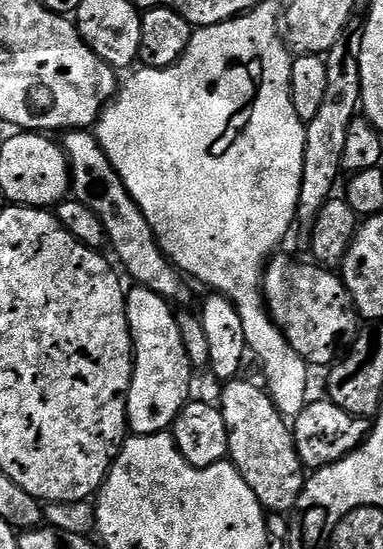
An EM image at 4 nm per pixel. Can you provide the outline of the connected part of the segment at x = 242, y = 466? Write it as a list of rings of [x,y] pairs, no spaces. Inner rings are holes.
[[[236,379],[222,386],[223,394],[217,398],[217,404],[223,411],[225,427],[229,431],[229,461],[236,474],[245,483],[249,483],[253,495],[263,505],[264,510],[272,513],[290,514],[305,484],[305,467],[297,455],[295,435],[288,418],[281,416],[271,401],[270,395],[262,384],[254,385],[251,381]]]

